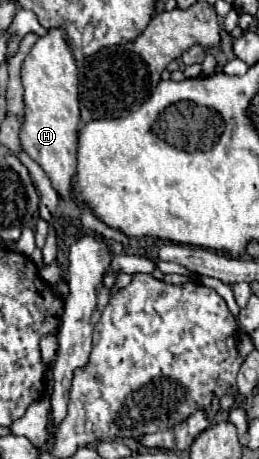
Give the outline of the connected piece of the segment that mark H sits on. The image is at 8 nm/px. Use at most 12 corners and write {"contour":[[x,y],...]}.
{"contour":[[48,30],[22,68],[22,150],[66,198],[76,172],[78,70]]}

